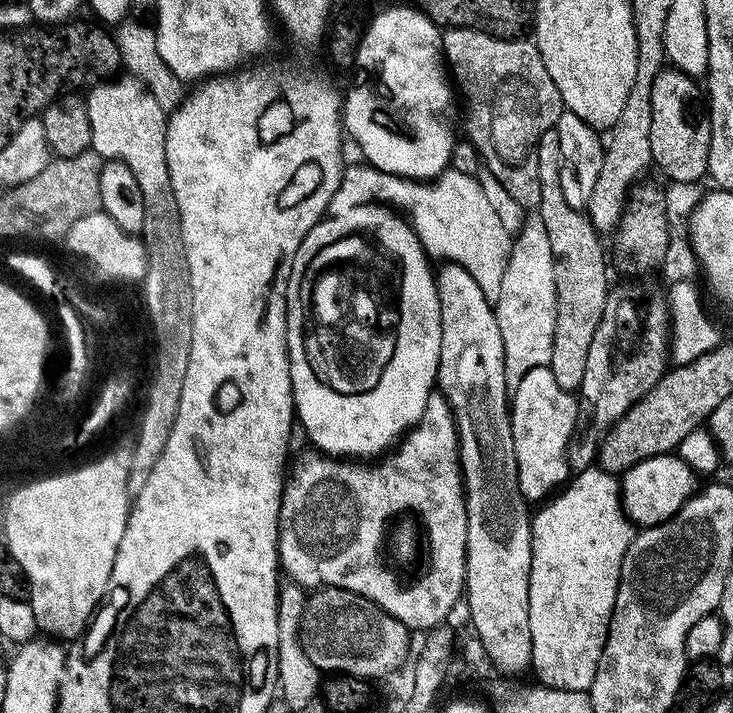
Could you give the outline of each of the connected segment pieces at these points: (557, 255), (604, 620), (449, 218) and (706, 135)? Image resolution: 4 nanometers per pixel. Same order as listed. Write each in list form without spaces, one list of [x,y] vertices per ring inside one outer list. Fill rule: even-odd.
[[[555,130],[542,134],[538,142],[538,178],[542,186],[538,214],[546,225],[546,235],[550,237],[556,283],[554,354],[550,354],[547,368],[554,374],[562,390],[575,393],[582,382],[582,370],[586,370],[586,350],[590,350],[590,342],[594,342],[594,330],[598,330],[610,291],[608,272],[604,269],[606,248],[600,245],[602,236],[592,221],[581,209],[570,206],[562,194],[560,147]]]
[[[599,466],[579,469],[567,481],[566,487],[557,491],[544,506],[540,513],[532,516],[532,569],[528,591],[531,671],[536,672],[535,679],[546,687],[587,692],[594,682],[594,674],[606,646],[622,562],[632,544],[634,525],[624,514],[621,481]]]
[[[349,163],[345,167],[338,190],[334,190],[334,198],[330,198],[327,215],[347,214],[358,206],[374,203],[395,206],[410,221],[420,245],[433,261],[457,264],[478,282],[482,294],[486,294],[490,302],[495,302],[498,290],[502,290],[502,274],[506,274],[514,236],[502,226],[498,214],[494,214],[477,177],[445,170],[431,181],[430,186],[376,188],[378,173],[375,166],[359,163]]]
[[[671,66],[654,78],[650,94],[650,150],[653,165],[661,168],[672,180],[692,184],[708,176],[708,155],[712,122],[705,97],[693,77]]]

